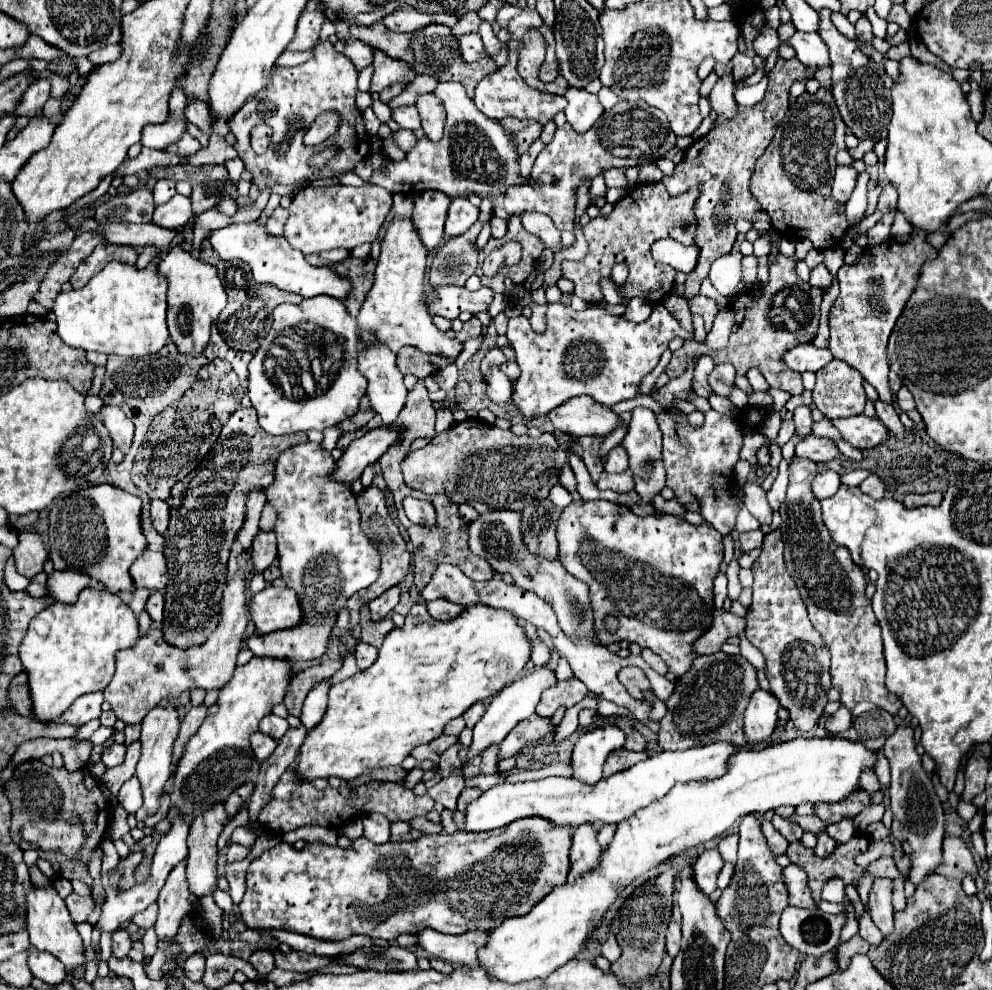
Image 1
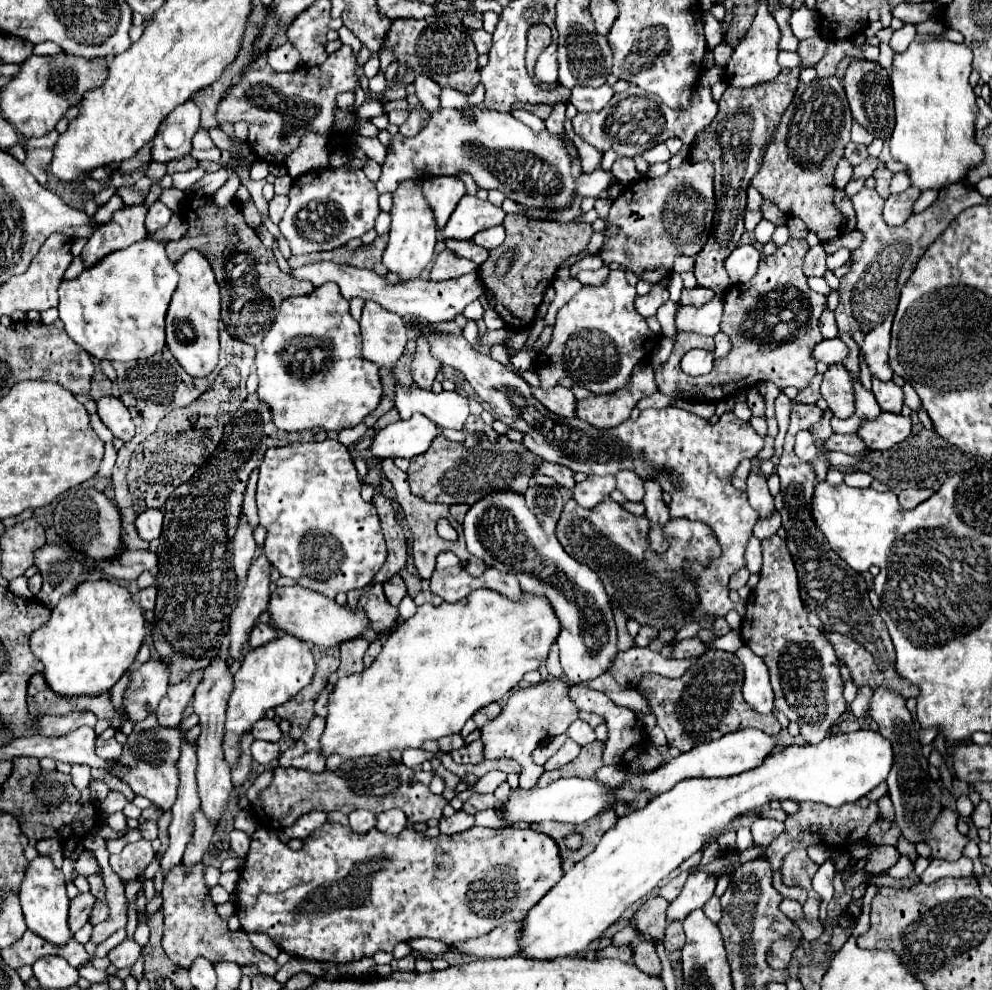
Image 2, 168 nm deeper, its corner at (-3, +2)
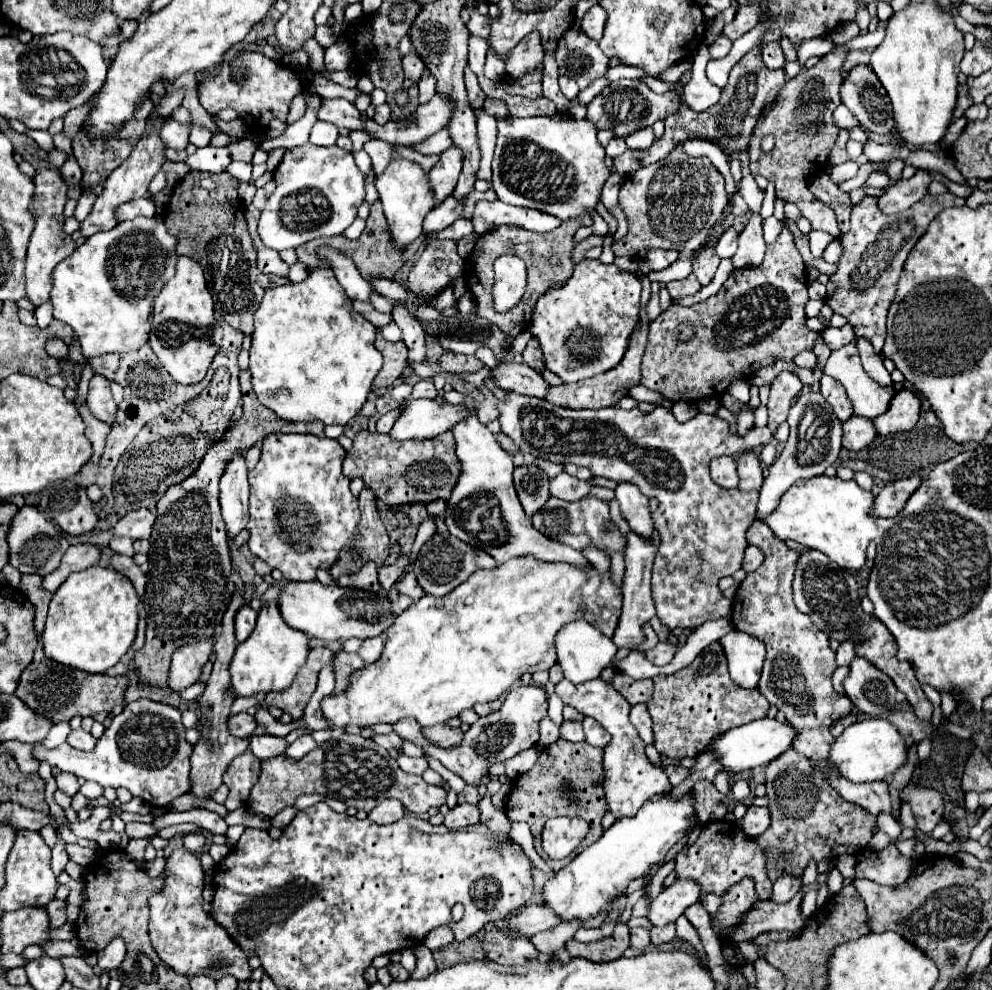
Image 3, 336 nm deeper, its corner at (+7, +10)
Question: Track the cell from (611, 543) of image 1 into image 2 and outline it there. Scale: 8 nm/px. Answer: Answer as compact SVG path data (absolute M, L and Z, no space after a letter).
M605 497L599 505L595 505L595 507L591 507L591 509L585 509L585 507L581 507L577 501L567 501L565 503L565 507L563 507L563 513L561 513L561 519L559 519L559 525L557 525L557 539L561 541L561 545L563 545L563 549L573 557L573 559L577 559L579 563L583 563L583 565L587 565L587 567L591 567L597 575L599 575L599 579L601 579L601 583L603 583L603 587L605 587L605 591L607 591L607 595L609 595L609 599L611 599L611 603L613 605L617 605L617 607L621 607L621 611L625 613L625 617L627 619L635 619L639 625L649 625L649 627L653 627L653 629L663 629L663 627L677 627L677 621L673 621L673 619L687 619L695 609L697 609L697 605L699 605L699 595L697 595L697 585L693 583L693 577L687 573L687 569L683 567L685 563L689 563L689 561L695 561L695 563L701 563L703 567L707 567L711 561L715 561L719 555L721 555L721 547L719 547L719 541L717 541L717 537L715 537L715 533L711 533L711 527L707 527L707 525L703 525L701 521L689 521L689 519L669 519L663 527L661 527L661 531L663 531L663 535L667 537L667 543L669 543L669 547L667 547L667 551L663 551L663 553L657 553L657 551L653 551L651 549L651 539L649 539L649 531L651 531L651 521L643 515L643 517L637 517L637 515L631 515L629 511L625 511L619 503L615 503L611 497Z

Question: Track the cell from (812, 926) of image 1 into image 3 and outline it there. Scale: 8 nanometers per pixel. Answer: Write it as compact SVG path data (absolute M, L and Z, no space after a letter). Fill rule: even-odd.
M783 873L783 875L775 881L775 885L773 885L771 901L775 901L775 903L787 903L787 901L799 891L799 879L801 879L801 877L795 877L795 875L791 875L791 873ZM789 879L797 879L797 881L789 881ZM791 883L795 883L795 885L791 885ZM791 887L793 887L793 889L791 889Z

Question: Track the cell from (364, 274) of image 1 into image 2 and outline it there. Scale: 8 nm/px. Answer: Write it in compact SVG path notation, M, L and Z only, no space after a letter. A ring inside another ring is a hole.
M387 235L383 237L377 237L371 245L365 245L365 247L359 247L357 251L333 251L331 259L337 259L339 263L351 263L355 267L365 267L365 269L375 269L377 275L385 277L387 275L387 269L383 267L381 263L381 255L383 255L383 249L387 245ZM343 253L349 253L347 259L339 259L343 257Z

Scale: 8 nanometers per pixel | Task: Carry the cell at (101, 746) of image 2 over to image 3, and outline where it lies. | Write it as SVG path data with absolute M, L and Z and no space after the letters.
M75 729L75 731L69 733L67 743L69 743L71 747L75 747L75 749L89 751L89 749L93 749L93 745L95 745L97 741L95 741L95 737L93 737L91 733L87 733L87 731L83 731L83 729Z

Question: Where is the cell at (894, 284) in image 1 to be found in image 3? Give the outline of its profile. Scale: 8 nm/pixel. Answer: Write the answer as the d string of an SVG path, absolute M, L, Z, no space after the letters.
M953 193L945 195L925 195L919 203L909 207L907 211L885 215L877 207L877 197L867 195L859 205L853 207L851 213L851 231L841 235L843 255L837 263L837 273L829 277L827 283L827 303L835 313L843 315L849 323L853 323L857 337L867 337L877 351L881 351L885 341L885 319L891 301L895 299L897 281L903 269L903 263L919 241L919 237L927 231L929 223L945 209L953 205L965 205L965 199L955 197Z

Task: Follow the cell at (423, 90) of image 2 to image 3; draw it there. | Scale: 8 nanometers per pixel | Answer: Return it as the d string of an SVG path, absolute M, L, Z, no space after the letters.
M411 51L411 53L407 53L403 57L403 71L405 71L407 79L411 79L411 81L417 83L421 79L423 71L425 71L425 63L423 63L421 57L417 57L415 51Z

